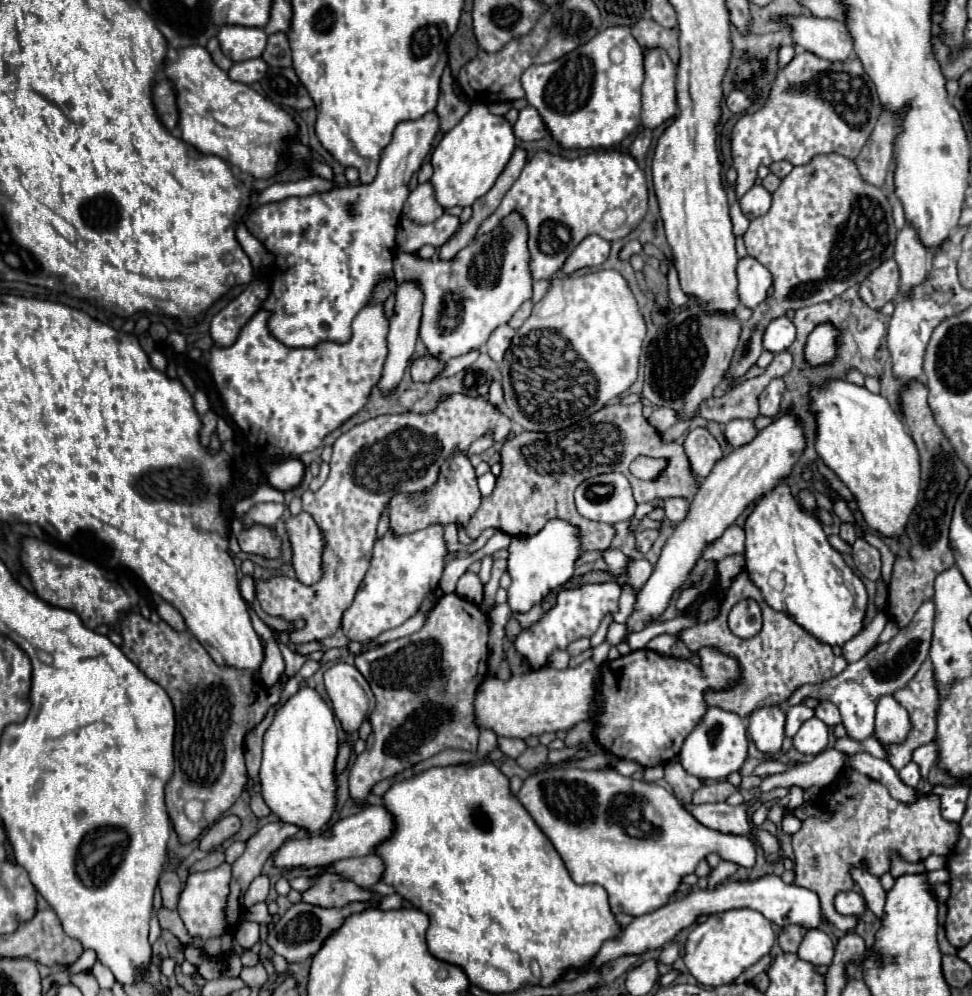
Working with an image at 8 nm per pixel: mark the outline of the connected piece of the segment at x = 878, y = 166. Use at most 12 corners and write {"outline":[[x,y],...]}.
{"outline":[[883,111],[855,159],[861,177],[883,187],[893,159],[895,115]]}

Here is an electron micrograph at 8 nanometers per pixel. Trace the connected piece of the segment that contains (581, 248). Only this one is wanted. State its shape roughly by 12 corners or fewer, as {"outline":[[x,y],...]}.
{"outline":[[585,237],[567,257],[561,271],[571,275],[597,267],[609,255],[609,241]]}

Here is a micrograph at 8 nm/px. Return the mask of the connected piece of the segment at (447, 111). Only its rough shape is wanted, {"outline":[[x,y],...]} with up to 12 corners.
{"outline":[[445,69],[439,91],[441,133],[453,129],[469,111],[459,103],[455,79]]}

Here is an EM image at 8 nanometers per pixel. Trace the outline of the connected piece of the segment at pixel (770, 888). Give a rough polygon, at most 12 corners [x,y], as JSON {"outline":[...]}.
{"outline":[[777,875],[729,881],[635,917],[593,965],[673,941],[697,915],[755,909],[815,929],[817,893]]}

